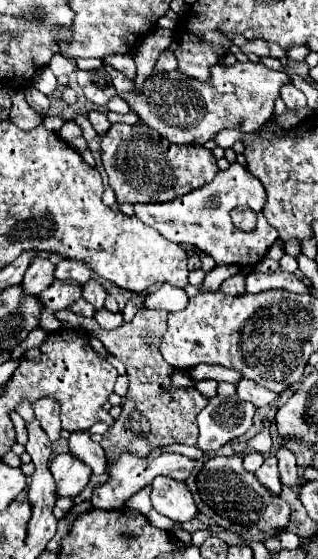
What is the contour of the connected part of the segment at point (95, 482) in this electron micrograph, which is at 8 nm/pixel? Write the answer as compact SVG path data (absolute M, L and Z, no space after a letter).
M106 472L98 476L93 474L87 486L85 489L83 489L83 493L79 493L79 497L75 499L75 503L83 503L83 501L89 501L89 497L92 496L93 491L103 485L107 479L108 477Z

